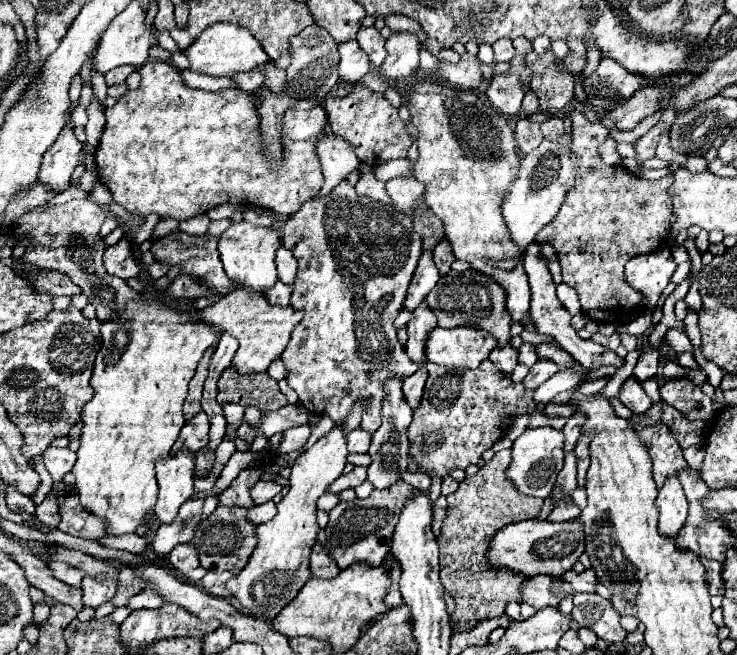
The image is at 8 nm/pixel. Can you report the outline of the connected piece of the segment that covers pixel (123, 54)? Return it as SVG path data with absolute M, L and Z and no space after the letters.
M130 4L130 8L126 8L122 14L118 14L110 26L106 28L106 32L102 34L102 40L94 52L94 72L98 74L106 74L108 70L120 66L120 64L134 64L134 66L142 66L148 60L148 50L150 44L156 44L156 38L150 30L144 28L144 12L142 8L138 8L138 4Z

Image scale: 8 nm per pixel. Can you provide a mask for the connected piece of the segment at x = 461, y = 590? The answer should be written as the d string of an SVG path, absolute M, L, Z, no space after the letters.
M500 450L494 454L490 462L486 462L478 474L466 476L460 482L460 488L452 494L448 494L448 510L446 518L438 536L440 546L440 580L444 588L454 596L456 608L450 614L450 624L456 632L474 628L484 618L502 616L506 602L516 600L518 596L518 580L522 580L522 574L506 572L498 568L486 568L486 540L498 532L498 528L504 528L510 522L520 522L528 518L536 518L544 500L524 496L520 494L504 476L504 470L508 468L512 460L510 450Z

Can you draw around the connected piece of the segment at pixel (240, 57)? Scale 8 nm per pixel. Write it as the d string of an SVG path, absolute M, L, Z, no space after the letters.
M212 24L208 26L194 42L184 50L190 60L190 70L208 74L208 76L232 76L236 72L246 72L258 64L268 62L266 52L260 42L246 30L236 24Z

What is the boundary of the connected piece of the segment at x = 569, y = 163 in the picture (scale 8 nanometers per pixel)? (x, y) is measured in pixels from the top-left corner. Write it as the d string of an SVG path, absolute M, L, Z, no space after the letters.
M564 130L558 140L544 138L534 152L526 154L520 162L518 178L510 184L506 200L502 202L504 220L510 232L510 240L526 250L530 242L534 242L536 234L558 214L564 204L568 190L574 186L576 180L576 162L572 160L572 130Z

